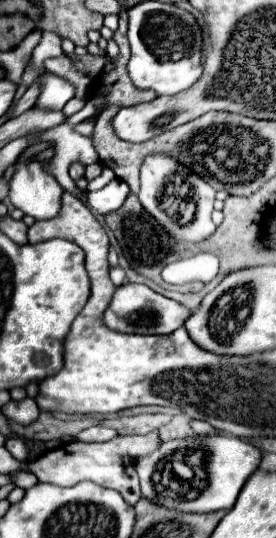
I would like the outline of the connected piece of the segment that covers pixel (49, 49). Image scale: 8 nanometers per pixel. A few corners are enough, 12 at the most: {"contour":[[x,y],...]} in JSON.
{"contour":[[44,32],[32,52],[32,64],[24,72],[30,86],[48,58],[62,56],[60,36]]}

